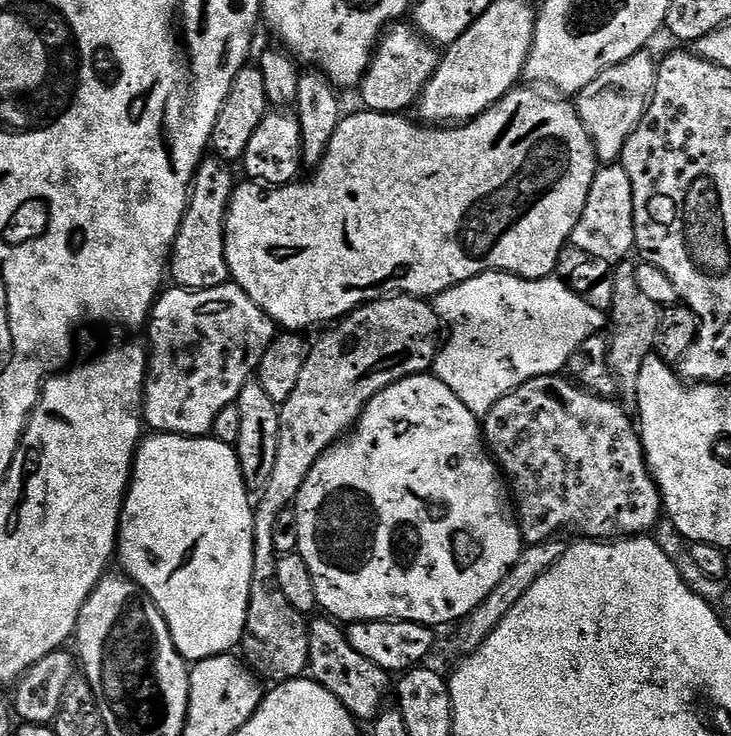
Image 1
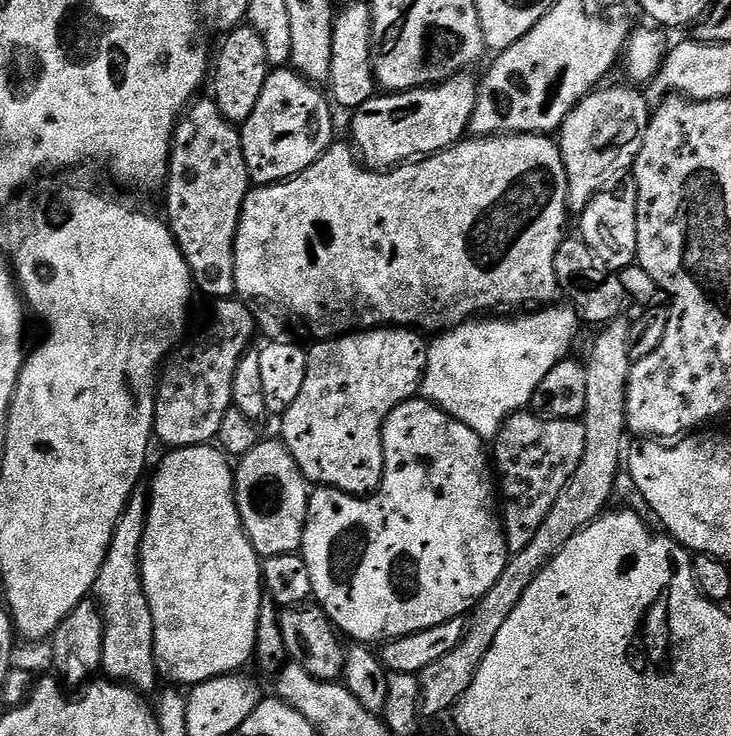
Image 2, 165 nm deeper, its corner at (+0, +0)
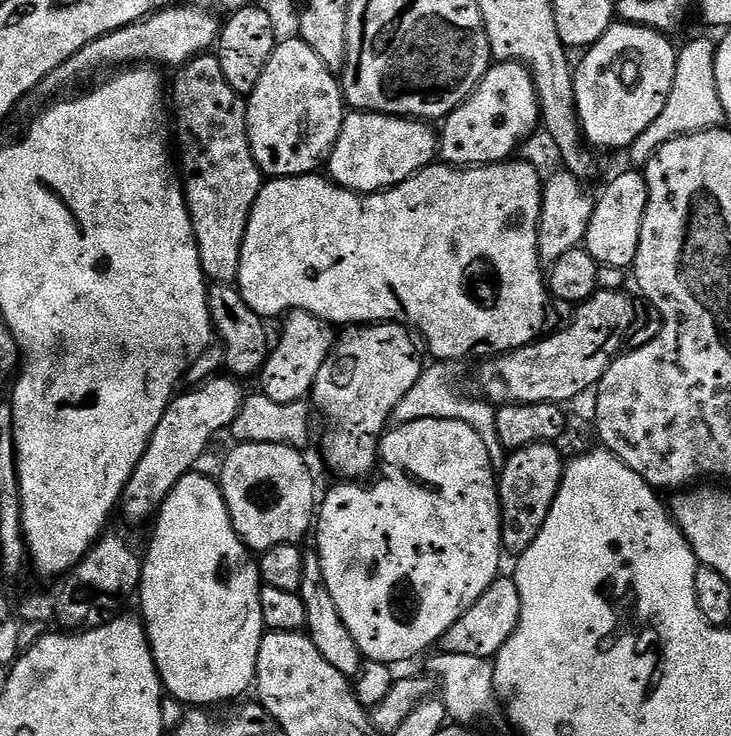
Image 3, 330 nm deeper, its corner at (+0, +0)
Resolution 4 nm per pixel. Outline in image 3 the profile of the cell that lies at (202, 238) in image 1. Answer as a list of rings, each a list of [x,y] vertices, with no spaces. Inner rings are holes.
[[[215,54],[196,56],[187,64],[179,65],[176,81],[170,84],[170,100],[176,103],[174,140],[178,145],[178,160],[182,165],[184,197],[188,199],[188,213],[196,235],[200,265],[205,277],[217,284],[232,284],[240,269],[242,242],[254,202],[266,180],[256,165],[248,137],[248,105],[226,82],[222,66]]]

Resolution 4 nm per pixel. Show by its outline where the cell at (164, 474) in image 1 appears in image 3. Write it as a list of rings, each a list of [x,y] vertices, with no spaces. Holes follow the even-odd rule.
[[[193,470],[188,472],[183,476],[178,483],[170,490],[170,494],[164,500],[164,505],[160,507],[158,515],[155,517],[154,525],[156,524],[156,529],[152,532],[152,541],[148,544],[148,553],[145,551],[142,556],[142,567],[140,570],[140,586],[138,589],[138,601],[140,600],[140,608],[144,611],[144,616],[142,615],[142,623],[144,626],[144,631],[148,634],[148,644],[152,647],[152,657],[156,663],[156,669],[160,675],[160,683],[162,685],[163,691],[167,695],[174,697],[176,700],[179,700],[181,704],[185,706],[220,706],[223,700],[232,700],[235,701],[237,698],[235,696],[240,696],[244,691],[251,689],[253,687],[255,678],[256,678],[256,667],[258,666],[258,650],[262,646],[262,638],[266,631],[264,623],[262,622],[262,606],[260,605],[260,589],[262,587],[262,581],[260,579],[260,569],[258,567],[257,561],[254,559],[253,553],[250,549],[240,540],[239,534],[235,532],[235,528],[231,522],[231,516],[227,510],[227,504],[223,498],[223,490],[220,488],[219,483],[215,479],[212,480],[208,476],[203,476],[200,473],[200,470]]]

